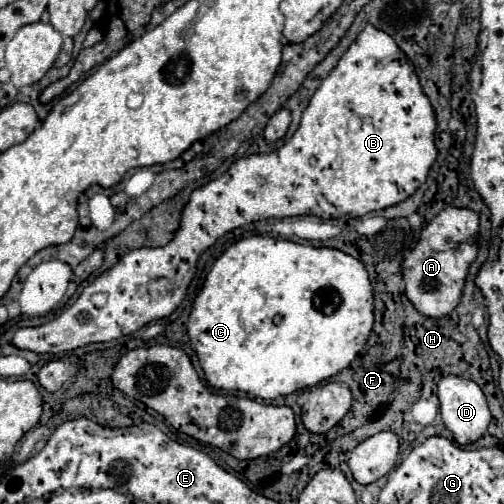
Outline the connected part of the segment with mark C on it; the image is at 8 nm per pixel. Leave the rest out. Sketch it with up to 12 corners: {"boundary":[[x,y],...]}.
{"boundary":[[245,237],[187,321],[209,385],[265,401],[345,369],[361,261]]}

